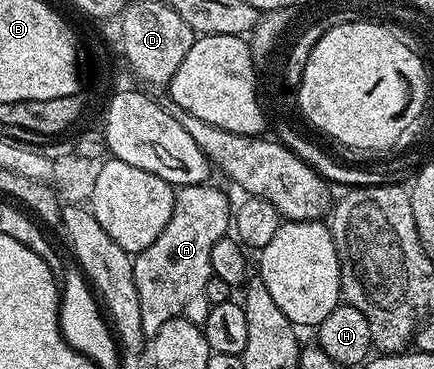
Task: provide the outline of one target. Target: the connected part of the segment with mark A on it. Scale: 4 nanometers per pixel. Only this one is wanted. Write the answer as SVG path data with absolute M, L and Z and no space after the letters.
M210 182L180 187L175 192L173 213L169 225L161 229L161 237L149 245L149 249L138 252L133 259L133 281L137 285L137 301L141 301L141 329L150 337L165 325L165 321L187 319L191 323L203 324L209 310L205 297L205 285L211 280L211 254L213 245L221 241L233 227L233 203L219 187L211 187Z

